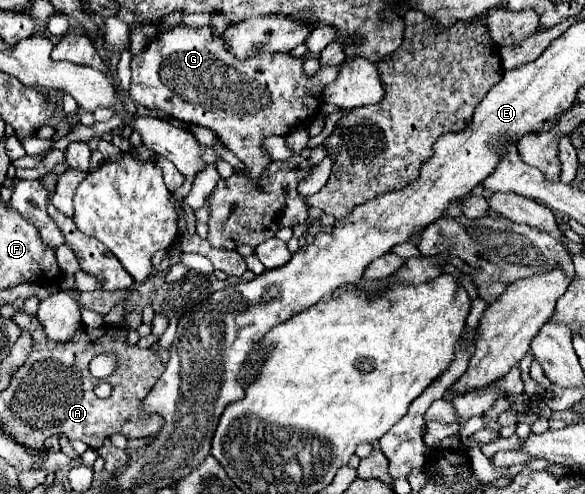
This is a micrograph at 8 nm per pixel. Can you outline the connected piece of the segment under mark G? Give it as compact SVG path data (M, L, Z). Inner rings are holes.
M180 24L174 30L160 32L158 38L148 42L148 46L140 54L132 56L130 96L136 104L156 108L164 116L172 116L184 124L196 124L214 130L218 140L244 164L242 174L248 178L260 178L262 172L272 164L272 158L266 156L264 140L268 136L288 136L292 132L292 126L300 126L310 120L314 110L320 110L324 104L324 88L338 78L342 68L342 64L326 66L316 74L306 76L302 66L304 58L296 58L290 52L260 52L240 60L228 50L224 36L214 34L214 26L208 24L202 28L192 28Z

